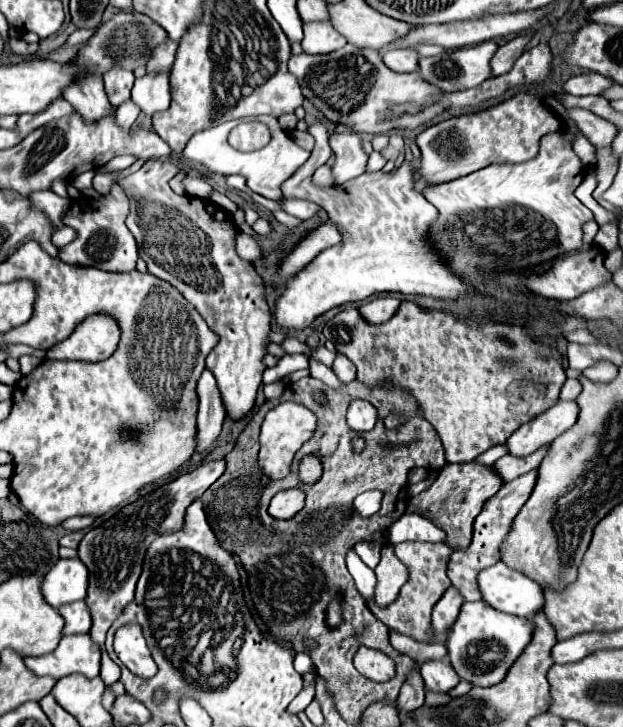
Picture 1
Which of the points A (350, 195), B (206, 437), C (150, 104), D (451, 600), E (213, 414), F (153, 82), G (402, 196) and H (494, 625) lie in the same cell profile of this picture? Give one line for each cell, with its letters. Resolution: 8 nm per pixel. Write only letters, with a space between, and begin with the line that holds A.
A G
B E
C F
D
H

